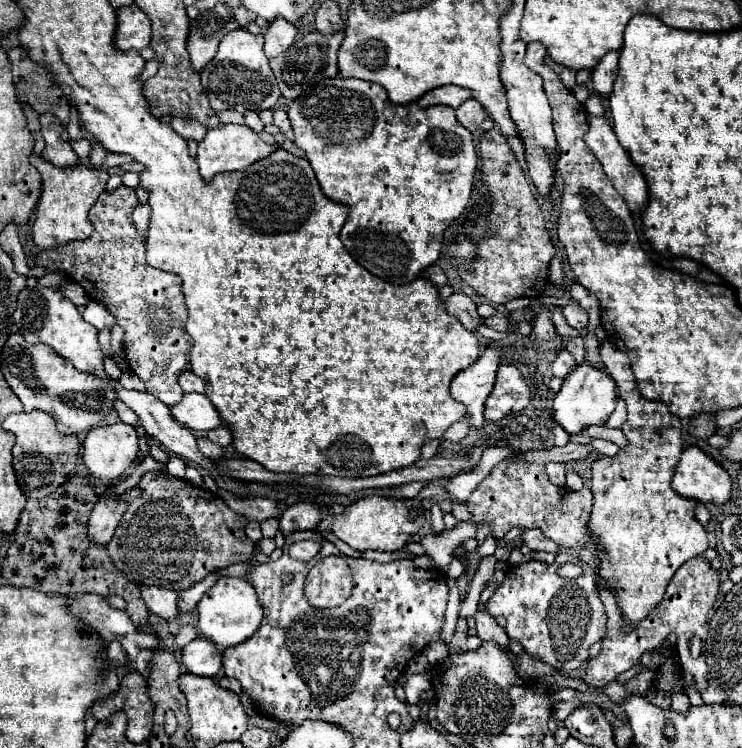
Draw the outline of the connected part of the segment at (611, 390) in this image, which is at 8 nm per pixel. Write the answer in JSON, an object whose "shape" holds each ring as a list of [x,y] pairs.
{"shape":[[[587,362],[577,366],[569,378],[565,378],[563,388],[553,398],[553,420],[567,432],[567,434],[579,434],[587,430],[589,426],[603,426],[611,412],[615,410],[615,382],[603,374],[601,370],[589,366]]]}

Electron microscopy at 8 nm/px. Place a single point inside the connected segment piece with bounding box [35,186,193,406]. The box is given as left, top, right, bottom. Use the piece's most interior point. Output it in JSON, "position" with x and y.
{"position":[111,265]}

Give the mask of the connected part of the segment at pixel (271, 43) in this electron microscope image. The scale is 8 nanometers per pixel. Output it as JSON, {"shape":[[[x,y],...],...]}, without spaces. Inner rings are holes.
{"shape":[[[275,18],[265,30],[265,56],[275,58],[283,54],[295,42],[295,36],[297,28],[291,22],[287,22],[285,18]]]}

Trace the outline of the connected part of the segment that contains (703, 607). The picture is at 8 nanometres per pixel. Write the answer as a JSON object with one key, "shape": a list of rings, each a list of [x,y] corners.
{"shape":[[[697,556],[693,560],[689,560],[687,564],[683,564],[675,578],[671,580],[669,588],[667,588],[667,594],[663,598],[663,602],[649,612],[649,616],[645,620],[639,622],[639,626],[635,630],[631,630],[629,634],[625,634],[621,630],[621,626],[625,626],[625,620],[621,618],[621,612],[615,604],[615,594],[611,594],[609,590],[605,590],[601,578],[597,578],[597,586],[599,586],[599,594],[601,594],[601,600],[607,608],[607,636],[603,638],[603,650],[597,658],[589,658],[589,662],[585,664],[585,672],[581,674],[581,680],[587,684],[587,686],[593,686],[593,688],[603,688],[607,686],[609,682],[617,680],[619,674],[623,674],[625,670],[629,670],[631,666],[637,664],[637,658],[641,658],[641,654],[649,652],[649,650],[655,650],[667,636],[669,632],[675,632],[677,638],[679,638],[679,658],[681,658],[681,666],[683,670],[691,672],[695,676],[695,682],[697,682],[697,688],[703,690],[707,686],[707,664],[705,664],[705,656],[701,658],[691,658],[691,652],[689,652],[689,638],[693,634],[697,634],[701,640],[707,638],[707,632],[709,632],[709,626],[707,626],[707,614],[713,606],[713,602],[718,599],[719,586],[720,586],[720,570],[711,570],[709,562],[703,558],[703,556]]]}

